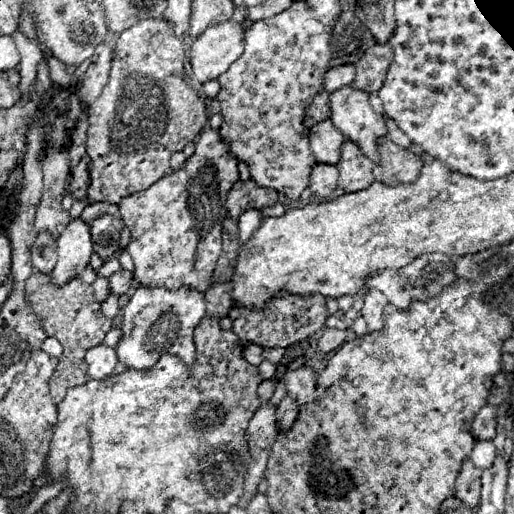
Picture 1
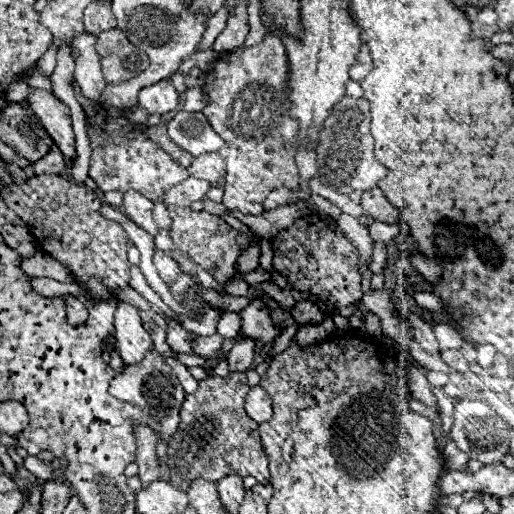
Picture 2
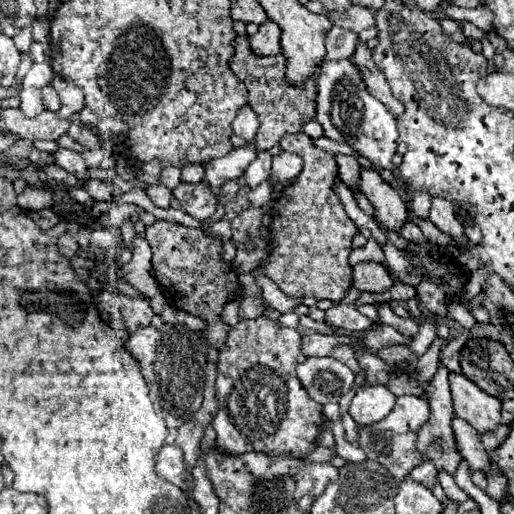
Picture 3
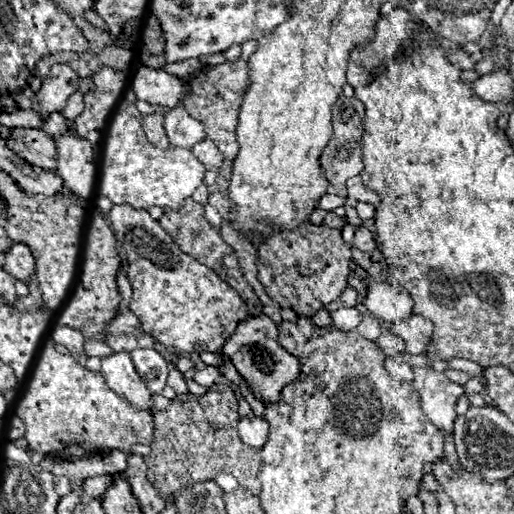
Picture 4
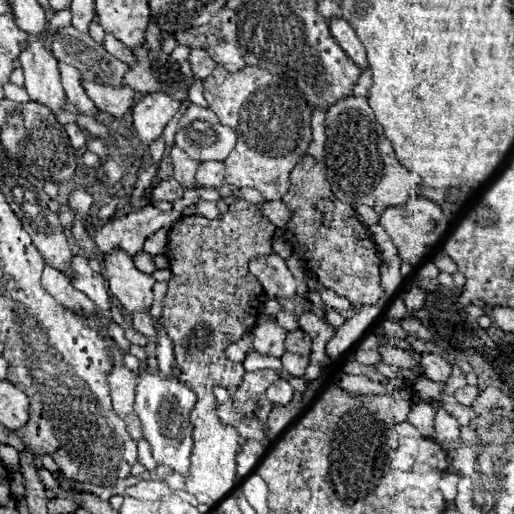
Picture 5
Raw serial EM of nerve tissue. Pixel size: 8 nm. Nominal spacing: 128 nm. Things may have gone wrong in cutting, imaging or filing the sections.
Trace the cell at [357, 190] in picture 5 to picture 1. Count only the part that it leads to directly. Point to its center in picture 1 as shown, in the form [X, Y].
[429, 274]

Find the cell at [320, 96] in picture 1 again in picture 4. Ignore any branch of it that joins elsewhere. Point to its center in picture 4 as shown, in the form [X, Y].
[152, 125]

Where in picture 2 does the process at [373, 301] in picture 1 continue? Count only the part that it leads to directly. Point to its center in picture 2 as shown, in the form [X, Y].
[381, 210]

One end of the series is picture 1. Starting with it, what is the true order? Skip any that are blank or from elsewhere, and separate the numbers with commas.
1, 4, 2, 3, 5

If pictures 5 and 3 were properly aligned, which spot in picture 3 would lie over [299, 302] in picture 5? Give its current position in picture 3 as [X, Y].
[222, 222]

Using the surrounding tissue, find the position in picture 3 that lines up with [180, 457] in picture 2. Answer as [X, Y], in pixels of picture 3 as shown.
[323, 53]

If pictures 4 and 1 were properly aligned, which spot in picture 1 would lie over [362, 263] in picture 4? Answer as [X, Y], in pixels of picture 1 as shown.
[311, 355]

